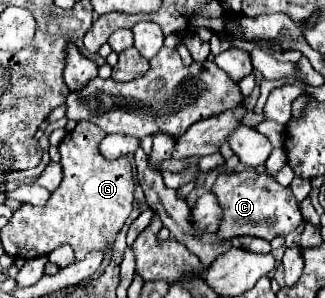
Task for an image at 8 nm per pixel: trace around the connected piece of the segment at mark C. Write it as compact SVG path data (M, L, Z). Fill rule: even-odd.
M241 169L231 173L221 173L213 183L213 195L223 209L223 219L217 229L217 237L227 241L233 237L259 237L265 241L275 239L277 235L285 237L293 229L297 229L303 221L299 205L291 195L289 187L279 185L273 177L261 175L255 169Z

